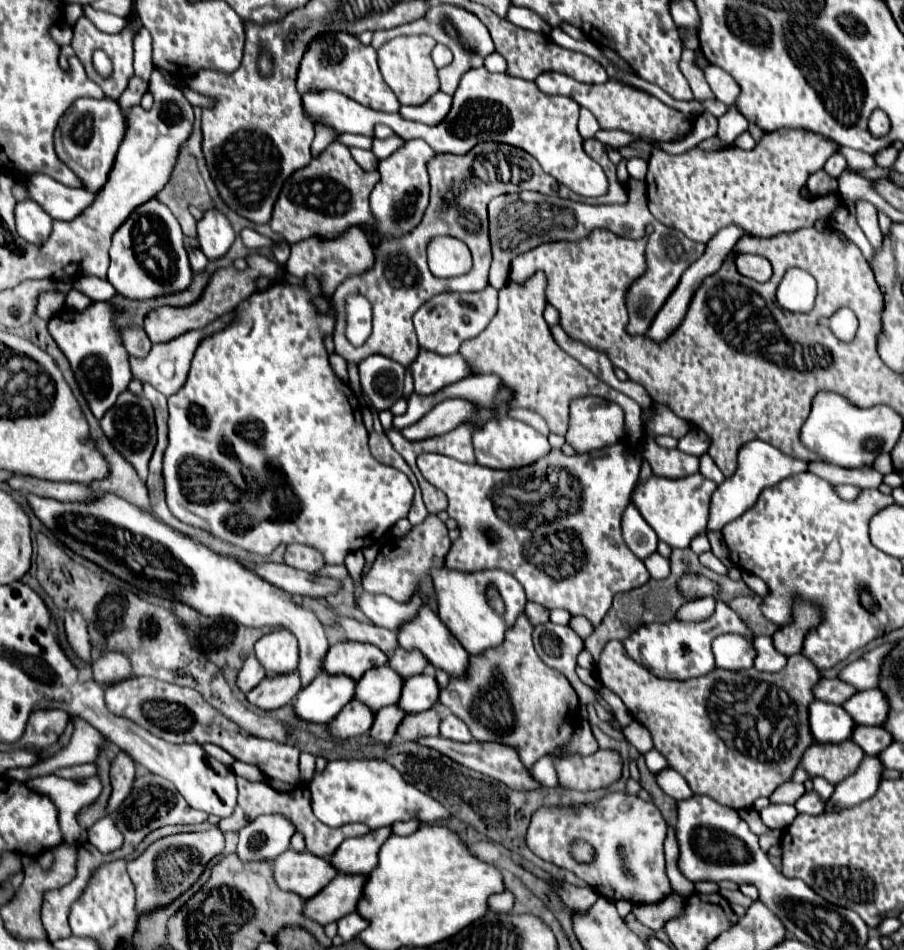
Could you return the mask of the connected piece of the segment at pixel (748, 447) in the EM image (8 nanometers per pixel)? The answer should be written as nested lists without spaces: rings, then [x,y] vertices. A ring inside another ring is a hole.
[[[761,440],[747,442],[739,450],[739,468],[737,468],[737,472],[731,478],[727,478],[721,486],[717,486],[717,490],[711,496],[707,532],[721,530],[727,522],[733,522],[735,518],[739,518],[745,510],[749,510],[757,502],[757,498],[759,498],[763,488],[775,486],[783,478],[789,478],[789,476],[805,472],[805,470],[807,470],[807,462],[801,462],[801,460],[791,458],[791,456],[785,456],[783,452],[779,452],[777,448],[773,448],[767,442],[761,442]],[[747,504],[749,504],[749,508],[747,508]]]

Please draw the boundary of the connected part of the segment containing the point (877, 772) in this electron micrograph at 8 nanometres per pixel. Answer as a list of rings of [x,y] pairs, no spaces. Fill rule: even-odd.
[[[865,756],[859,764],[859,770],[855,770],[855,774],[847,776],[841,784],[835,786],[833,796],[827,800],[827,812],[843,806],[849,808],[871,798],[883,778],[883,770],[885,766],[877,756]]]

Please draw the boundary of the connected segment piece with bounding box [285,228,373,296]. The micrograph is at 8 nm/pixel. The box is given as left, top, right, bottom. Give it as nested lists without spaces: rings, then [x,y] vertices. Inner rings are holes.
[[[351,228],[347,236],[341,236],[337,240],[321,240],[319,238],[309,238],[305,242],[291,245],[290,257],[285,265],[286,272],[297,278],[305,276],[315,276],[319,280],[319,286],[325,296],[331,296],[335,292],[335,286],[339,286],[345,278],[365,272],[367,266],[373,264],[373,250],[369,246],[367,236],[361,234],[359,228]]]

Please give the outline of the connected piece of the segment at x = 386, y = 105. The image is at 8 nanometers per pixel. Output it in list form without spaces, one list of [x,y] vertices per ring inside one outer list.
[[[335,34],[335,38],[319,36],[303,56],[299,76],[297,76],[297,90],[305,92],[321,92],[321,90],[337,90],[347,94],[349,98],[361,98],[363,106],[379,110],[379,112],[399,112],[399,100],[395,98],[393,90],[385,84],[379,66],[377,66],[377,52],[371,46],[363,46],[357,36],[351,34]]]

